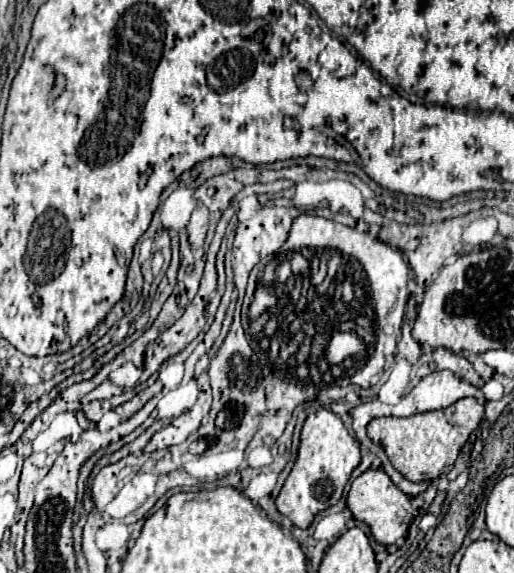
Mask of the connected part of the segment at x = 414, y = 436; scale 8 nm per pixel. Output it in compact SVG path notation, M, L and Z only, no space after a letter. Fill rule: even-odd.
M462 398L448 406L446 410L420 412L408 418L374 418L368 424L368 436L372 442L380 444L392 462L392 466L410 482L436 480L440 474L448 474L460 448L466 444L468 436L478 428L484 418L484 406L476 398Z

